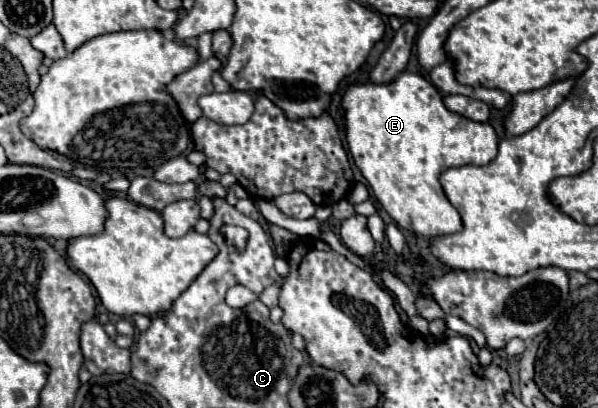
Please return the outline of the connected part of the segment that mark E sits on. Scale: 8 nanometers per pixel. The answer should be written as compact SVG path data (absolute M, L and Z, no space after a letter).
M402 72L394 82L384 86L354 84L346 90L342 106L346 110L346 140L354 162L392 220L396 220L396 224L404 230L426 240L460 232L462 218L446 198L440 186L440 174L454 166L486 166L492 162L498 152L498 136L494 128L490 124L480 124L446 110L442 104L442 94L428 80L412 72Z

